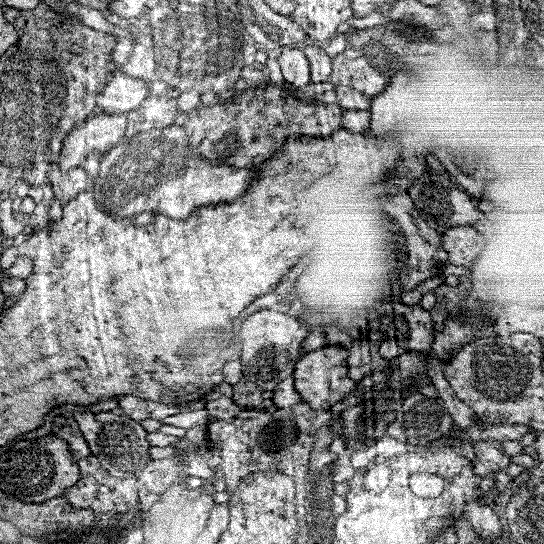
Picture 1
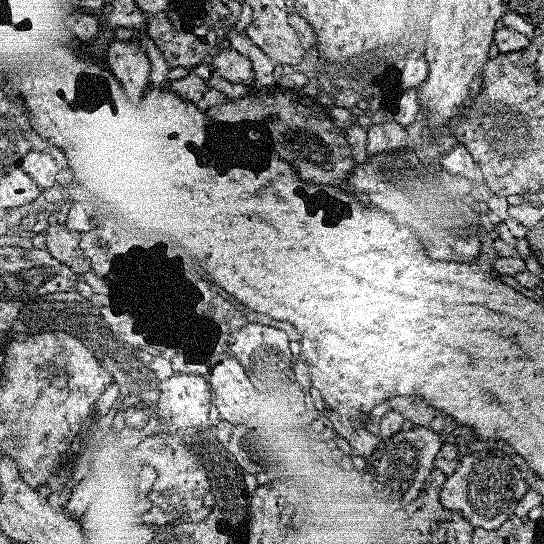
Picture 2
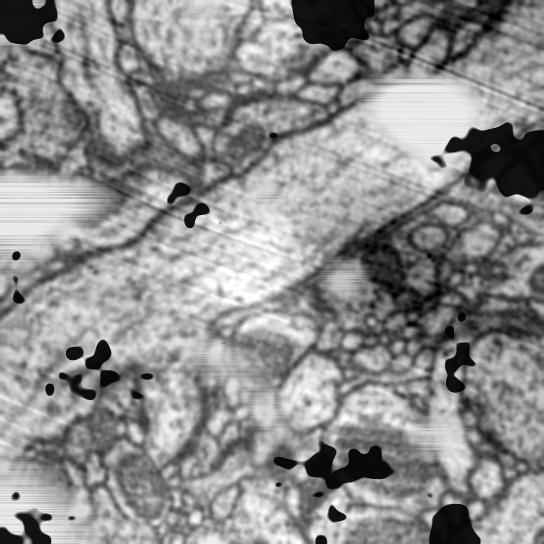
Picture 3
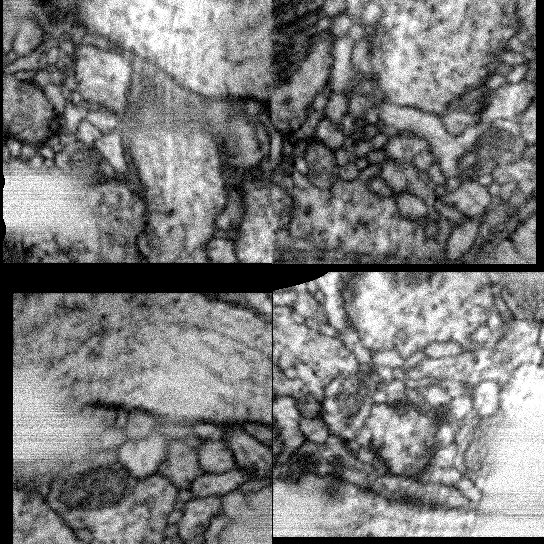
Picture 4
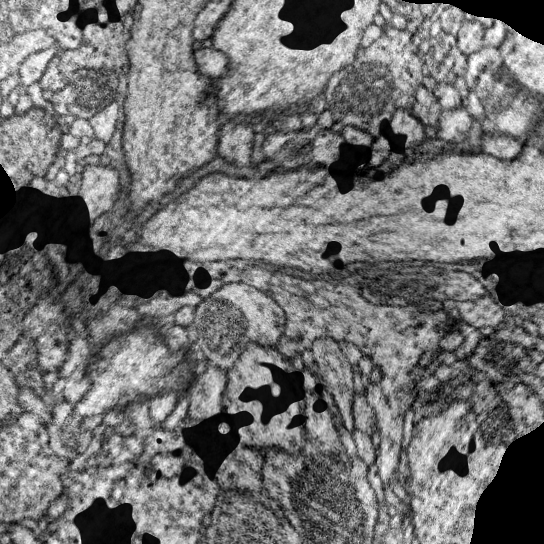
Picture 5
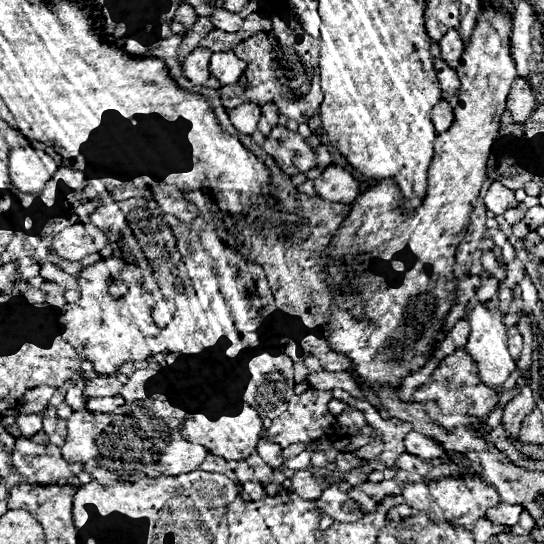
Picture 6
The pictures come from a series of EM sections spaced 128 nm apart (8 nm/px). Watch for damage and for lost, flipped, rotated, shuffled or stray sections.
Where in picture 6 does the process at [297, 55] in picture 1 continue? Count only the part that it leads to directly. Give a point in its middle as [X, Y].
[226, 66]

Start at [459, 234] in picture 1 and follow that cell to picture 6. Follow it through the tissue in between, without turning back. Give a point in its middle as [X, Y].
[76, 242]

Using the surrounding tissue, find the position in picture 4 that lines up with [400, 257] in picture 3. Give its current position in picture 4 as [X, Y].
[400, 226]

